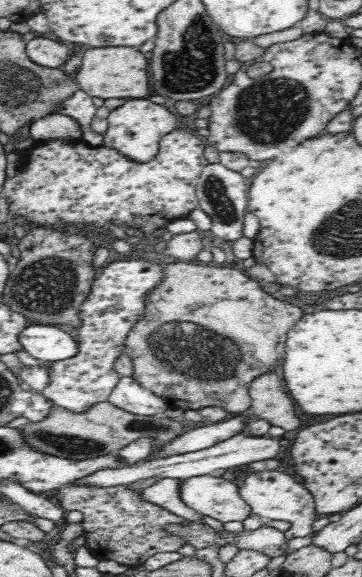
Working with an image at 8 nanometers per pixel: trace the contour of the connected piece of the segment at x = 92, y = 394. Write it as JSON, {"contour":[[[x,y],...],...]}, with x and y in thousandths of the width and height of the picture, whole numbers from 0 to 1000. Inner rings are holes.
{"contour":[[[359,449],[351,451],[331,451],[331,452],[315,452],[296,459],[268,477],[268,482],[262,487],[257,487],[249,506],[243,508],[243,513],[235,516],[235,522],[224,523],[224,529],[218,530],[218,553],[224,555],[221,565],[213,568],[213,594],[215,594],[215,610],[213,615],[204,615],[202,619],[193,619],[182,624],[141,627],[141,636],[127,636],[124,645],[130,646],[130,664],[110,672],[110,679],[130,688],[130,692],[138,692],[152,704],[163,704],[166,707],[180,707],[196,714],[207,716],[224,716],[227,712],[235,712],[238,709],[246,709],[254,705],[254,702],[262,702],[273,697],[296,697],[298,688],[304,686],[304,681],[309,679],[309,674],[323,667],[323,660],[329,660],[331,650],[312,640],[312,633],[318,633],[318,622],[334,615],[334,608],[343,608],[345,601],[345,588],[351,588],[351,577],[362,574],[362,567],[378,560],[378,556],[390,556],[395,549],[401,549],[401,515],[406,515],[406,508],[417,504],[417,501],[428,501],[445,487],[450,487],[450,480],[456,480],[456,471],[450,471],[450,459],[434,458],[434,456],[417,456],[417,452],[365,452]]]}

